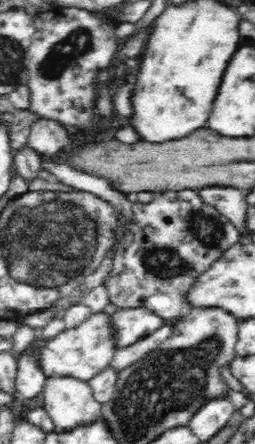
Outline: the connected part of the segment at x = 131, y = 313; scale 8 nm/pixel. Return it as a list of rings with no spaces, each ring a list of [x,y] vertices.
[[[143,305],[118,309],[114,312],[114,323],[117,323],[118,328],[117,344],[123,347],[131,345],[167,322],[157,311]]]

